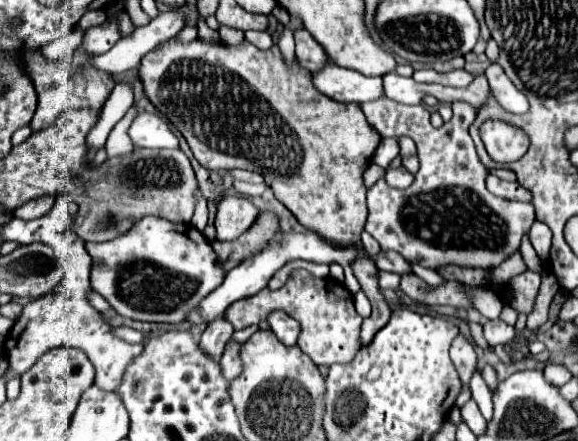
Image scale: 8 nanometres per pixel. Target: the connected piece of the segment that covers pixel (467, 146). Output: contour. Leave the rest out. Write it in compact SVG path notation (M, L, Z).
M388 96L364 102L360 104L360 110L382 138L408 136L414 140L418 151L420 167L412 186L408 186L406 190L388 188L388 184L382 178L372 188L368 188L366 232L370 232L370 236L380 244L384 252L394 250L402 254L408 262L416 262L424 268L434 270L450 264L490 270L502 264L520 248L520 238L530 230L534 222L534 206L532 202L510 202L488 192L488 170L480 162L476 146L468 134L468 128L478 114L476 108L468 104L454 104L454 116L450 122L444 122L442 128L434 128L430 124L430 112L424 106L404 106Z

